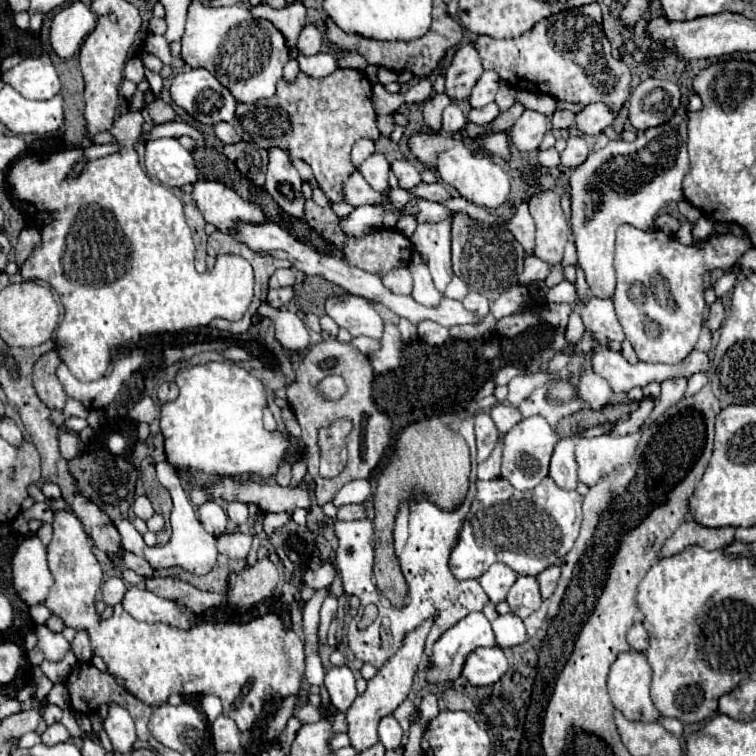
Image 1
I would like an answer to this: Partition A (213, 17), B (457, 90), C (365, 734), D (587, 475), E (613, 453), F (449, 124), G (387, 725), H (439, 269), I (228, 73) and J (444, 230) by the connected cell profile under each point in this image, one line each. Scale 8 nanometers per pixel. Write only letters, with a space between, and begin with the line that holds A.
A I
B
C
D E
F
G
H J

